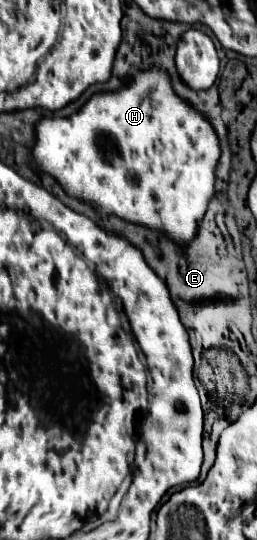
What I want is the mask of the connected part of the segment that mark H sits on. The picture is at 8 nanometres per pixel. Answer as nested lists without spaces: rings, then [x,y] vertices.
[[[164,70],[138,72],[126,88],[92,96],[80,112],[66,120],[44,118],[36,132],[38,142],[32,150],[36,158],[34,162],[38,162],[40,170],[52,174],[70,196],[90,202],[104,214],[164,230],[178,244],[196,236],[196,222],[204,216],[208,202],[214,196],[214,170],[220,158],[220,148],[210,122],[174,94]]]

